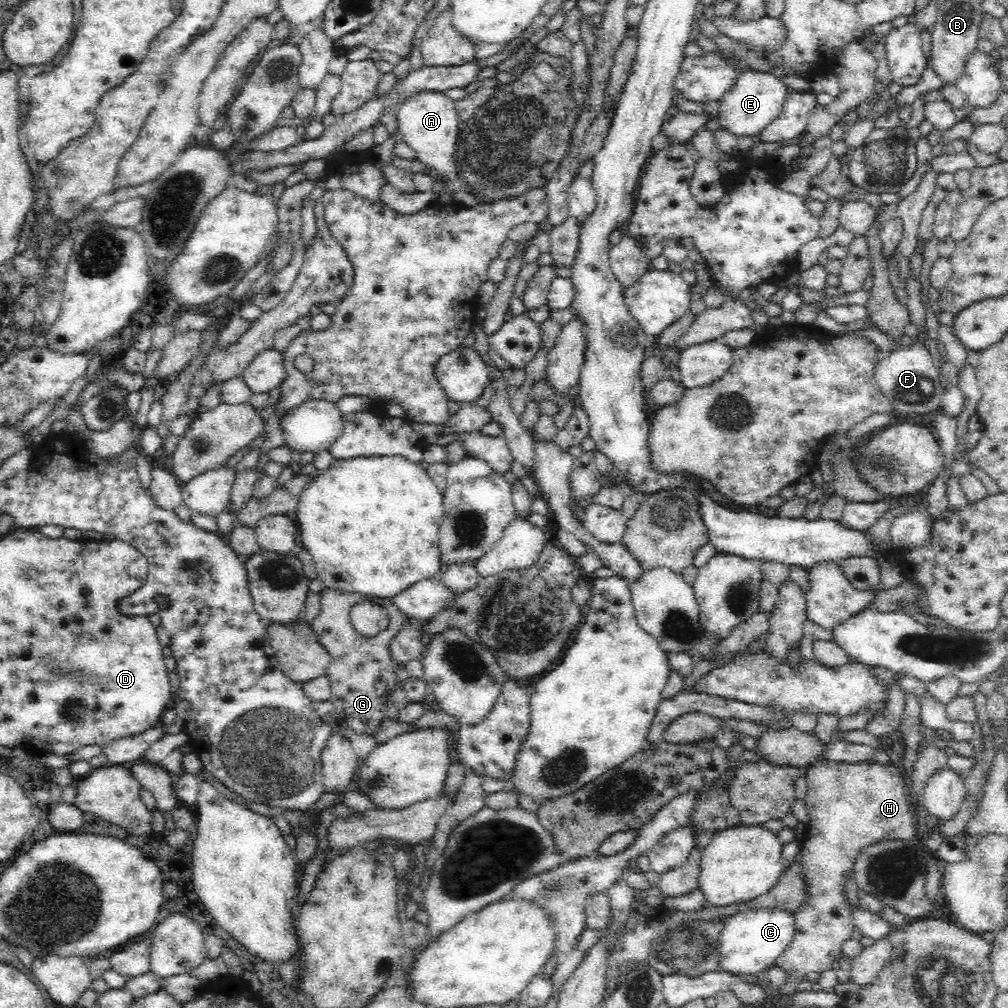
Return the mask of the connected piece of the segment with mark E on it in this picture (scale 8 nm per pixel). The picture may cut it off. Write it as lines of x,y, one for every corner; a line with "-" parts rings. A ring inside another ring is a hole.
754,70
744,72
738,78
733,90
730,90
722,100
723,120
721,120
721,129
728,130
733,135
754,138
780,116
784,106
795,93
790,84
782,76
776,76
774,72

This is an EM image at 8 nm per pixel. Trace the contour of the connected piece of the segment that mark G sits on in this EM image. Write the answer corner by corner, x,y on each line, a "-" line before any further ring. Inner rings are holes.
326,589
320,593
322,608
310,627
314,639
329,653
330,666
327,676
331,684
330,702
335,708
337,721
346,723
357,734
374,735
385,719
396,720
397,712
389,712
385,706
385,696
396,687
394,665
390,663
390,642
398,636
409,622
388,599
364,596
358,593
-
373,602
380,605
388,615
386,630
374,636
362,635
354,628
351,611
358,603

